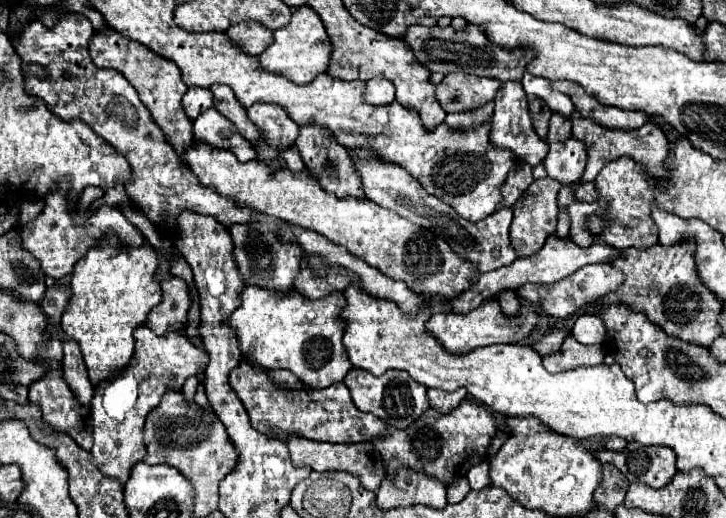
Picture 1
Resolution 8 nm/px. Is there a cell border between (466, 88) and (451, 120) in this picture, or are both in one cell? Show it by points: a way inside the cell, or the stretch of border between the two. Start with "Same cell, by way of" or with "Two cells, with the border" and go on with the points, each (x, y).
Two cells, with the border (447, 114), (477, 110), (477, 108), (486, 106), (488, 103), (493, 102)

